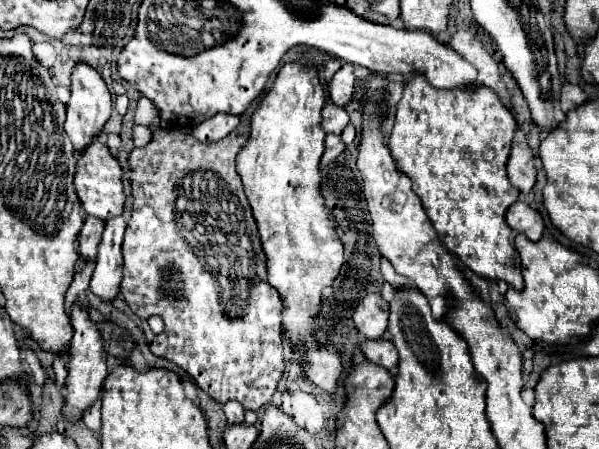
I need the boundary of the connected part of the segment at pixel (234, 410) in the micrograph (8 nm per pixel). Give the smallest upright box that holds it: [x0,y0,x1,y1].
[223,402,245,424]

